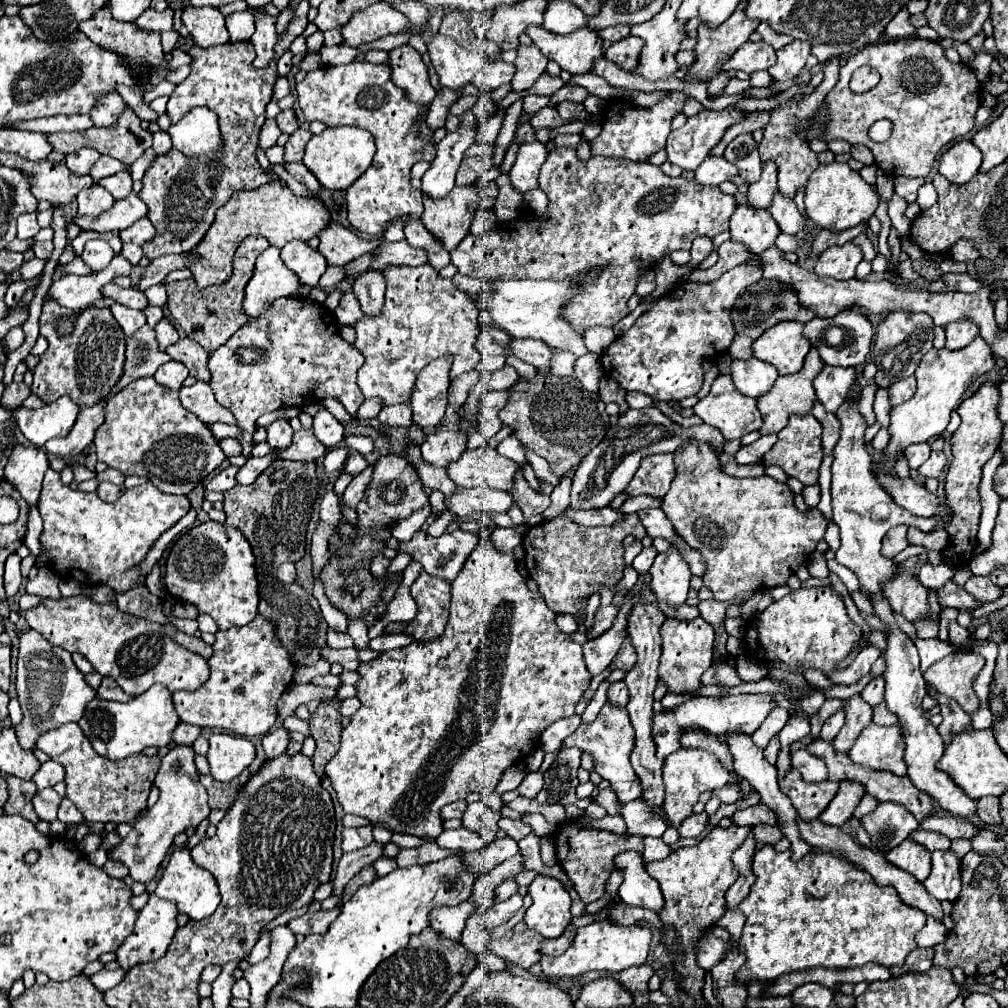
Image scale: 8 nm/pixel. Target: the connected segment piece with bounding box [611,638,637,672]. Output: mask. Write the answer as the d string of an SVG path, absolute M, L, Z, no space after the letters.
M625 638L625 644L621 646L621 650L619 650L619 654L615 656L615 660L613 660L613 668L617 668L617 670L629 670L633 664L635 664L635 660L637 660L637 656L633 654L633 646L629 644L629 640Z

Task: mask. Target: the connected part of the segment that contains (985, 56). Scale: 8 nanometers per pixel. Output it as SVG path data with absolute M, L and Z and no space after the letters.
M979 50L979 52L975 54L975 62L971 64L971 68L975 70L979 82L985 82L985 78L989 76L989 66L991 66L991 62L993 62L993 56L991 56L989 52Z

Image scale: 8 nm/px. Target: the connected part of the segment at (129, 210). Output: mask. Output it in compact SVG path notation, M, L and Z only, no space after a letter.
M131 192L127 198L123 200L115 200L115 204L103 212L97 218L89 218L89 216L73 216L73 222L81 228L81 230L95 230L95 232L107 232L107 230L121 230L127 228L129 224L133 224L139 218L145 218L145 202Z

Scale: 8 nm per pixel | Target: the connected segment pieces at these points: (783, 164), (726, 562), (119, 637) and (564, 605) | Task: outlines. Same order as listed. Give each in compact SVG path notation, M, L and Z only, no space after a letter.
M829 58L829 60L825 62L825 70L823 70L823 72L825 72L825 78L823 78L821 86L819 86L813 94L805 96L805 100L803 100L801 104L789 100L785 106L781 106L781 108L777 108L777 110L771 112L771 122L767 124L767 128L765 128L765 138L763 138L763 142L759 144L761 160L763 160L763 162L773 160L773 162L777 164L777 168L779 168L779 190L785 192L785 196L789 196L789 198L795 196L795 190L797 190L799 186L805 186L805 184L807 184L809 174L819 166L817 154L807 146L807 140L805 140L803 132L797 130L797 116L815 116L815 112L817 112L817 108L821 106L821 102L823 102L823 98L827 96L827 92L837 84L839 58Z
M685 440L673 452L677 476L663 500L663 512L671 520L677 534L707 560L703 582L713 590L715 600L731 600L761 588L775 588L787 584L787 578L797 572L805 562L805 552L815 552L817 542L823 538L827 522L817 508L799 512L793 504L793 492L787 484L779 484L769 476L759 478L733 478L721 470L715 450L699 440Z
M85 596L43 600L41 606L25 612L27 624L37 630L49 644L67 652L83 654L95 672L113 678L127 694L139 696L153 684L163 684L169 692L197 690L209 678L209 664L205 658L189 652L173 642L167 634L159 634L163 624L125 614L115 602L95 604Z
M637 513L629 514L611 526L595 528L585 528L563 516L555 516L523 534L525 566L553 612L571 614L575 620L583 620L585 610L581 610L581 604L603 586L613 588L623 578L623 540L627 536L641 538L646 535L645 528L641 528L641 522L637 520Z

